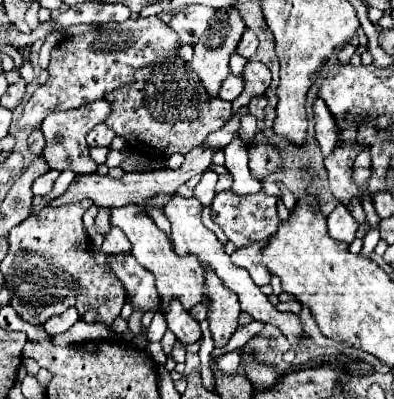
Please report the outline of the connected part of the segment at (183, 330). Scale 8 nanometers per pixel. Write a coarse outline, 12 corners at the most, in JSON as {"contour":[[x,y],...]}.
{"contour":[[169,307],[169,329],[185,343],[201,339],[199,323],[181,307]]}

